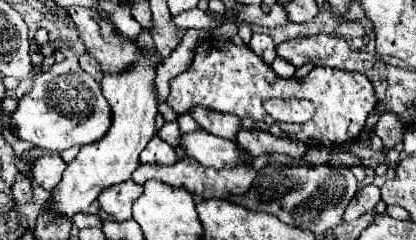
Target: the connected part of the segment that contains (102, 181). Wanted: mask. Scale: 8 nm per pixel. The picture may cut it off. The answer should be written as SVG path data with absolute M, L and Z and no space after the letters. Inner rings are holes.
M150 48L140 50L142 58L134 62L130 68L118 74L104 74L102 78L102 94L112 108L112 124L108 132L94 144L86 144L80 148L80 154L68 164L60 184L52 190L46 206L50 212L72 220L78 212L88 212L90 204L98 198L98 194L114 184L120 184L132 176L132 172L140 164L140 152L146 142L156 134L154 118L156 110L156 66L158 56Z

